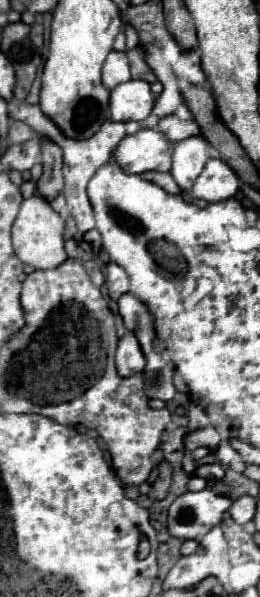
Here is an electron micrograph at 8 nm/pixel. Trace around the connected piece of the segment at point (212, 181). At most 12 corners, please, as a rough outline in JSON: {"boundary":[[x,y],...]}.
{"boundary":[[220,158],[208,160],[190,194],[206,202],[234,198],[240,178]]}

